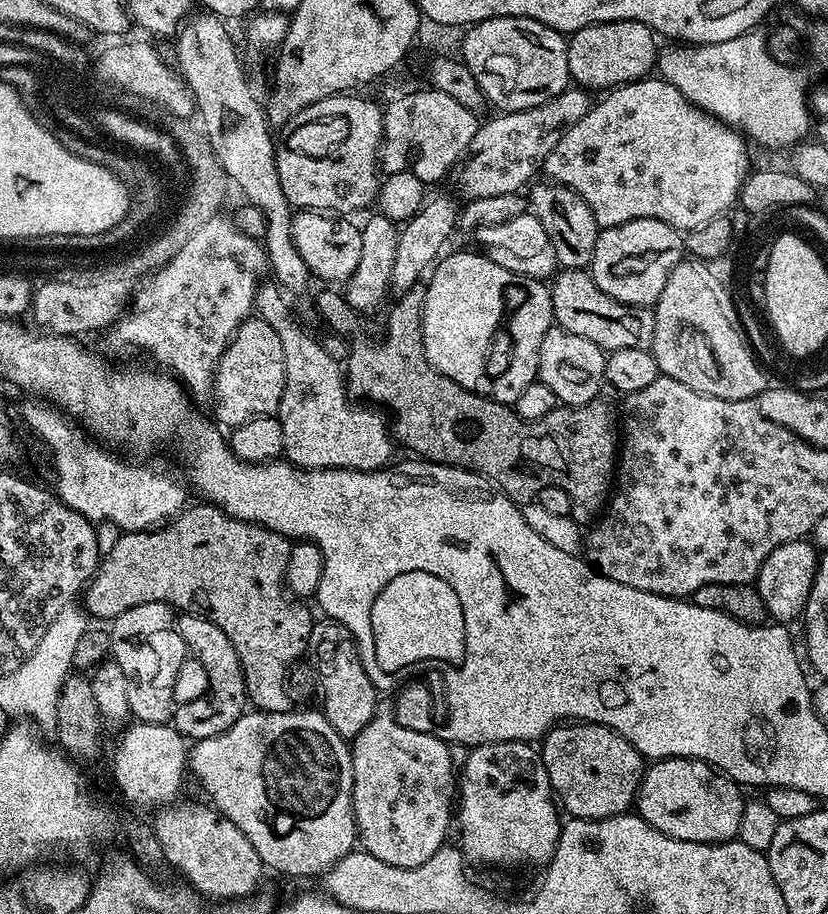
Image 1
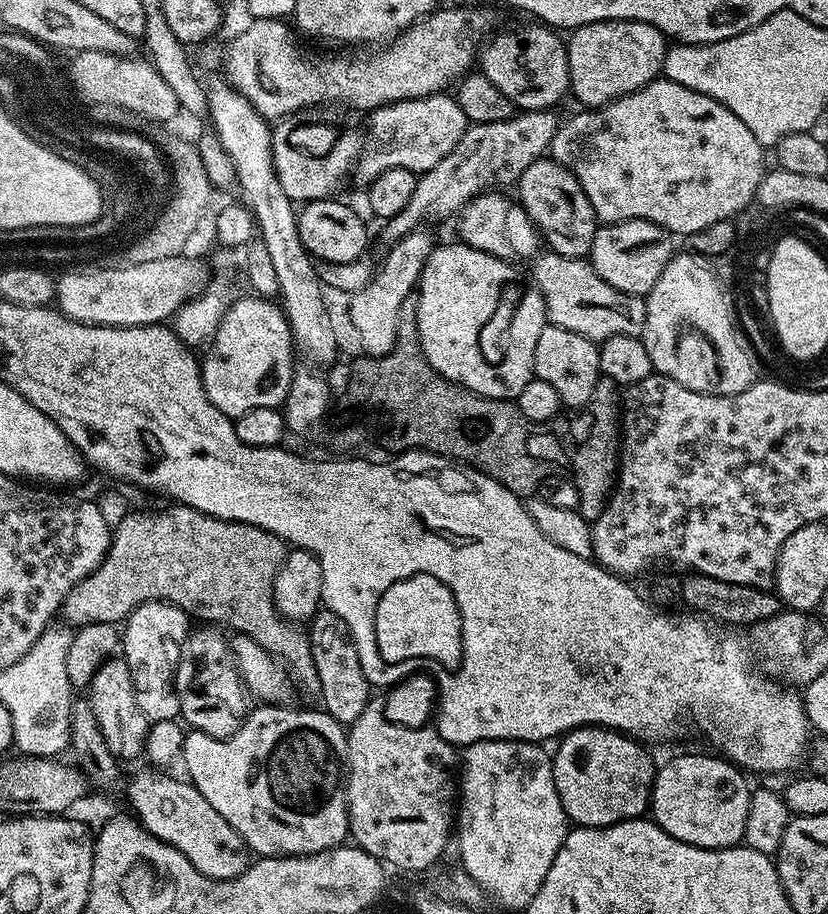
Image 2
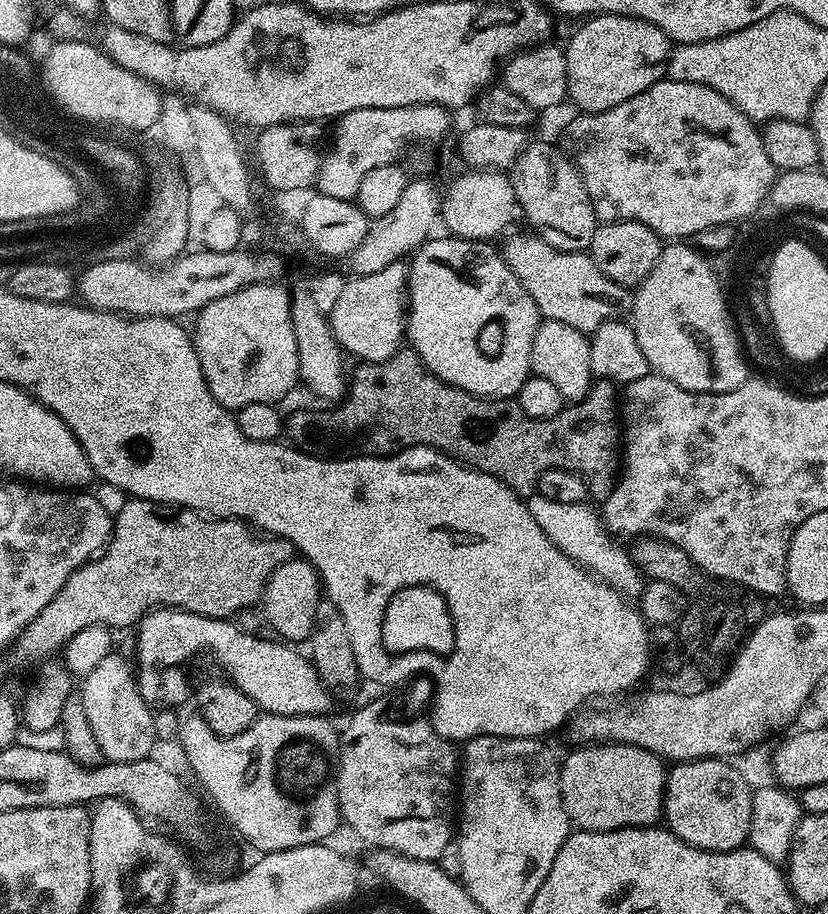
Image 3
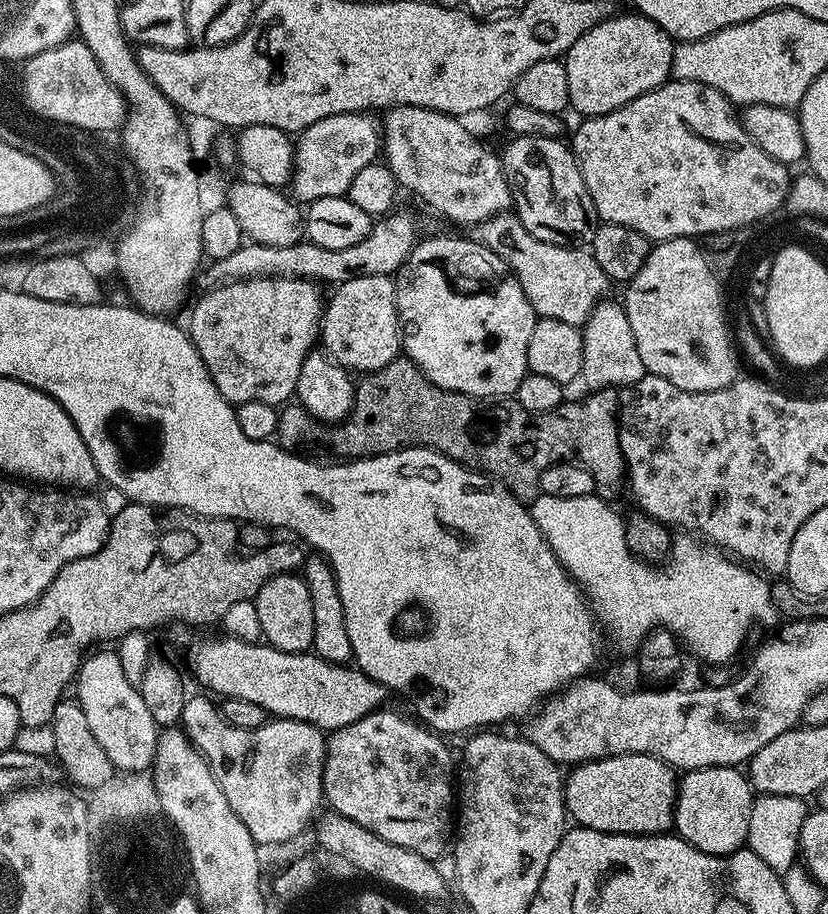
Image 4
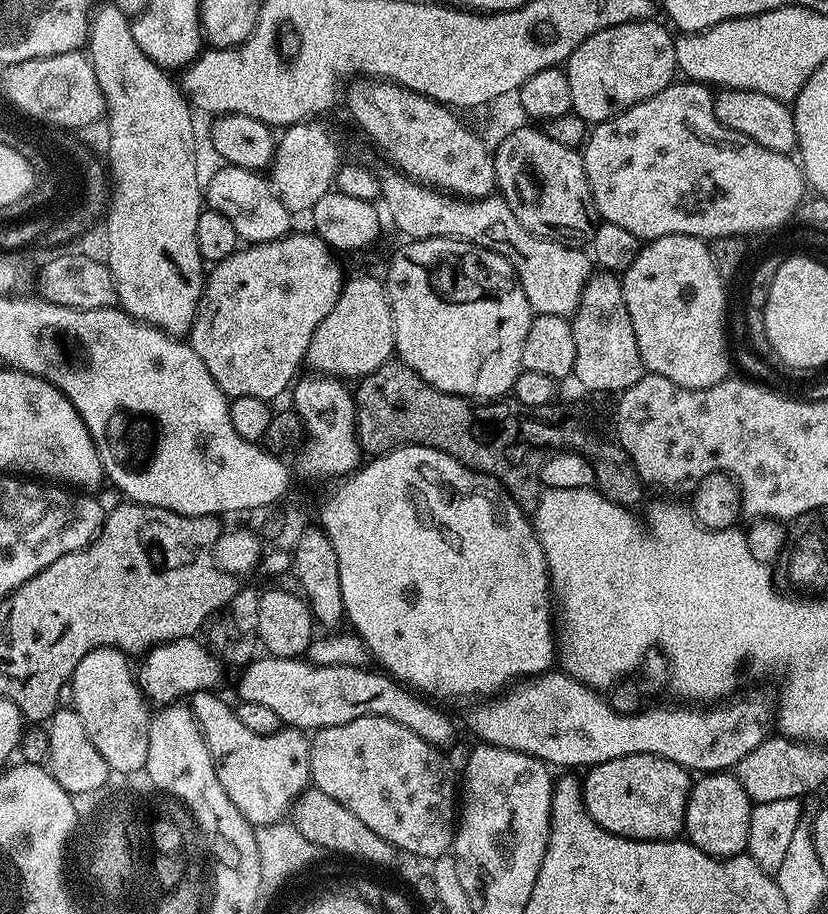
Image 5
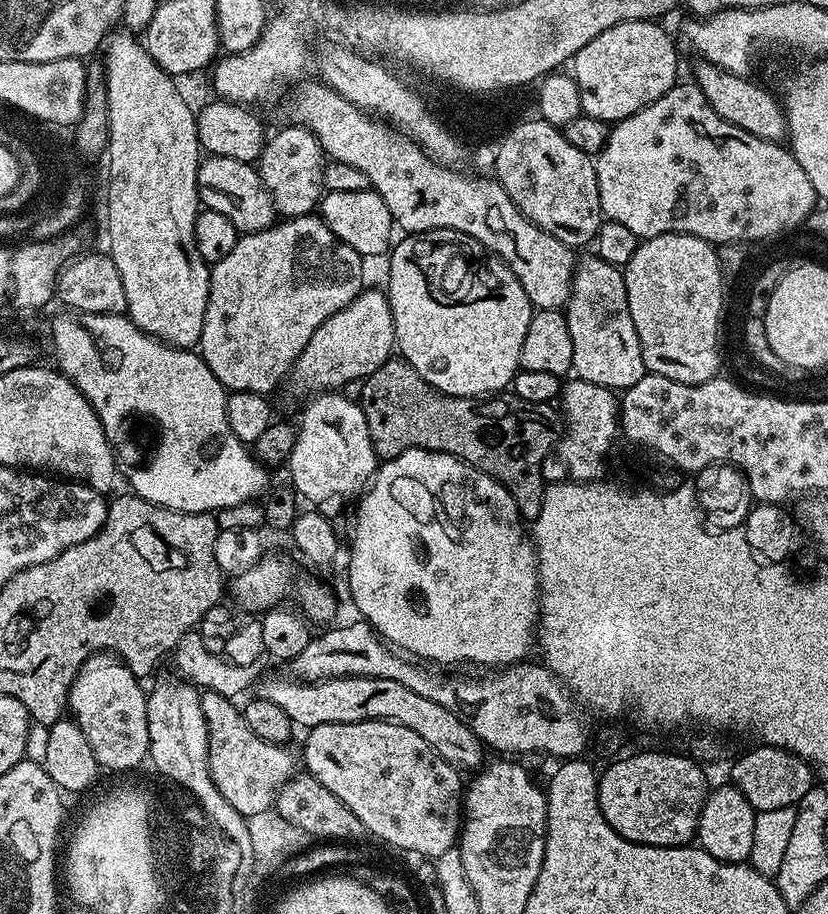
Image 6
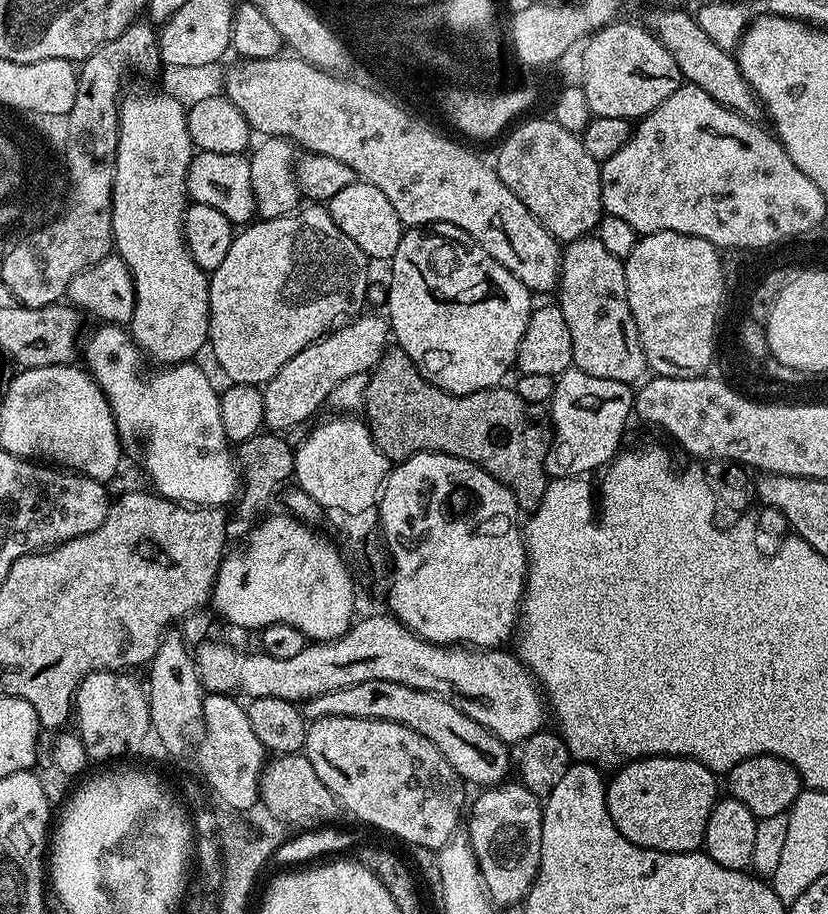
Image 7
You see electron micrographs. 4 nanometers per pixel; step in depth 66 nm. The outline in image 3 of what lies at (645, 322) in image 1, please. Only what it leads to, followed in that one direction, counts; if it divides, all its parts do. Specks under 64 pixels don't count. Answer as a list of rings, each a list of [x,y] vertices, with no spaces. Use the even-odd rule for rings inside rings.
[[[535,234],[511,236],[503,241],[504,261],[518,282],[522,282],[526,294],[534,298],[543,319],[566,322],[566,326],[574,326],[574,330],[591,334],[608,320],[619,320],[631,313],[633,293],[602,274],[587,251],[558,250]]]

